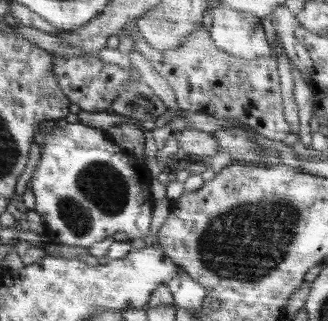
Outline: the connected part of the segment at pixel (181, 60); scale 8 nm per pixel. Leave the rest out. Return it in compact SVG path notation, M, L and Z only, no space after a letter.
M131 23L127 31L134 41L135 50L166 79L179 107L185 111L237 119L240 123L251 126L254 133L275 141L282 141L291 132L290 123L283 112L281 82L275 57L264 55L256 60L243 60L230 55L215 45L210 38L210 31L202 25L197 26L175 51L151 49L134 23Z

